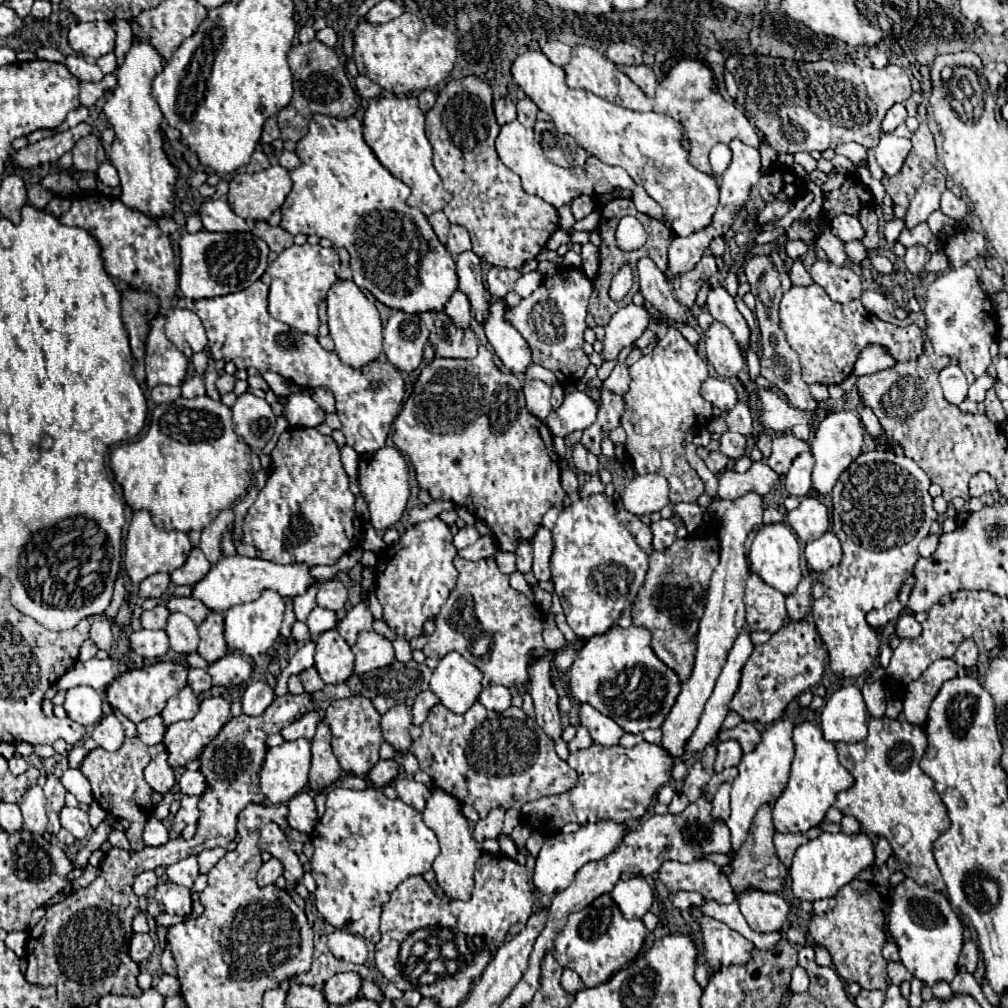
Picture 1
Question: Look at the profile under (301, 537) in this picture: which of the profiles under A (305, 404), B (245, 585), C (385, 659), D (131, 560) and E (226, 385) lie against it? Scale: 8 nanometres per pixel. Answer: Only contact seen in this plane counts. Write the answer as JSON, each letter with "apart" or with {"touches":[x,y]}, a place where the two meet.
{"A":{"touches":[303,427]},"B":{"touches":[285,563]},"C":"apart","D":"apart","E":"apart"}

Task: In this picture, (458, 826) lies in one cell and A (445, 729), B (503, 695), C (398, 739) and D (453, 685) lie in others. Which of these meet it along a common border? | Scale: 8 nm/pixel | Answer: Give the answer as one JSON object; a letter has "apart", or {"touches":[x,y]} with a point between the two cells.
{"A":{"touches":[449,793]},"B":"apart","C":"apart","D":"apart"}

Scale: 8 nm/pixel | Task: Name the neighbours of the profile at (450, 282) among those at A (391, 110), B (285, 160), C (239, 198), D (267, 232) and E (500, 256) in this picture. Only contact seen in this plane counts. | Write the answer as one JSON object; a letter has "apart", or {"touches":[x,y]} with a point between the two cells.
{"A":{"touches":[391,173]},"B":{"touches":[298,161]},"C":{"touches":[289,190]},"D":{"touches":[286,230]},"E":"apart"}

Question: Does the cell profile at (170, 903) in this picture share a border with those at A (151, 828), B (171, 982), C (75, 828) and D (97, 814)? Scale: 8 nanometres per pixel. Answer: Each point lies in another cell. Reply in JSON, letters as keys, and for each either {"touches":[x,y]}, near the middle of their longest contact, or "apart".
{"A":"apart","B":"apart","C":"apart","D":"apart"}

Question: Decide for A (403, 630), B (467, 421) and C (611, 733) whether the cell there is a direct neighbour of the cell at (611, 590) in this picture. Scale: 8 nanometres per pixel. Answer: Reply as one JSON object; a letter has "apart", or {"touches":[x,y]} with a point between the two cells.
{"A":"apart","B":{"touches":[563,488]},"C":"apart"}

